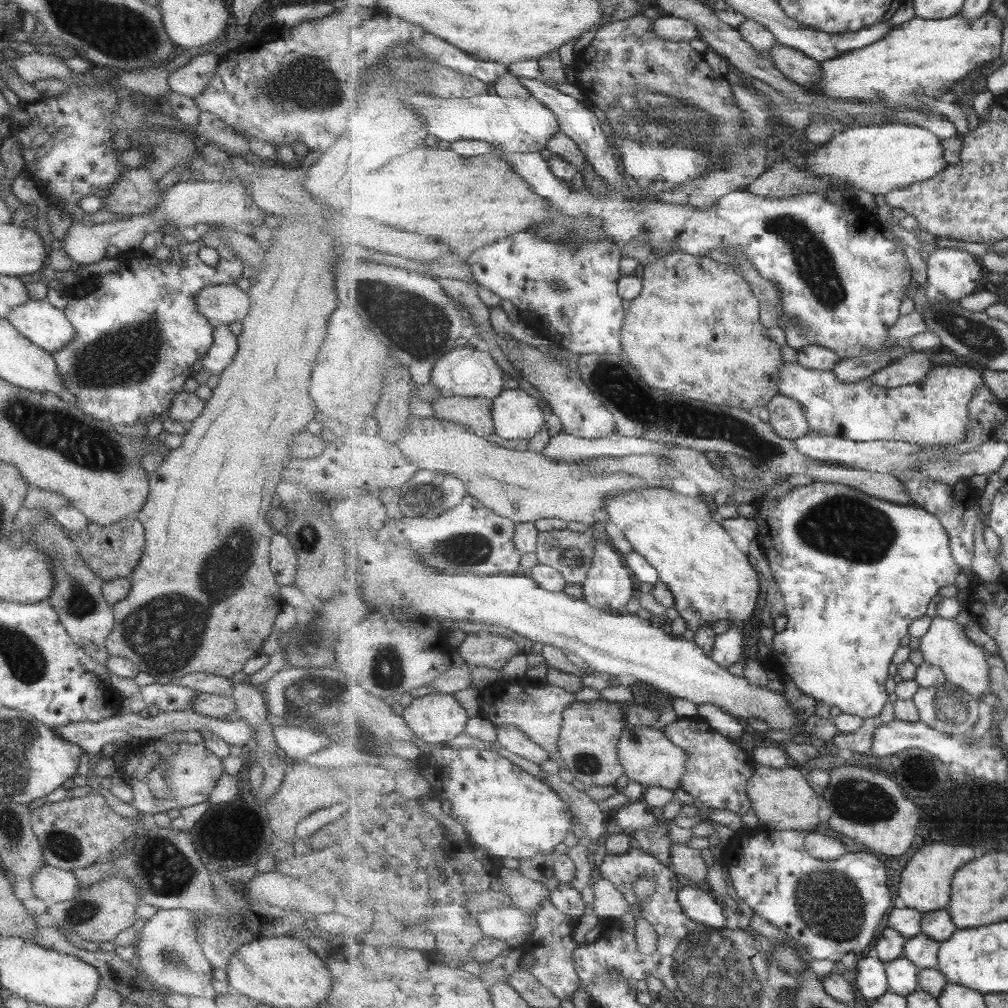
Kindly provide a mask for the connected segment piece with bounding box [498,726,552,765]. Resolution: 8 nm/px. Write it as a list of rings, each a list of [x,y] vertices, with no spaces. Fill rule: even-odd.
[[[499,726],[499,742],[509,751],[537,763],[543,764],[552,755],[543,746],[534,742],[518,726]]]

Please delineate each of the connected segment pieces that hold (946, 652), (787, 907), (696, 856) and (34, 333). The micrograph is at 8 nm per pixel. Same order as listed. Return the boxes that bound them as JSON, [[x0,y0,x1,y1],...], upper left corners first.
[[920,615,992,699],[726,829,894,963],[674,842,710,886],[6,300,76,353]]

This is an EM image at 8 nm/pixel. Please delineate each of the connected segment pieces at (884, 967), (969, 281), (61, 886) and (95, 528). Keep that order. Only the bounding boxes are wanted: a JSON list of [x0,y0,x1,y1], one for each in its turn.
[[857,956,890,1001],[928,246,985,302],[30,864,83,904],[62,516,146,582]]

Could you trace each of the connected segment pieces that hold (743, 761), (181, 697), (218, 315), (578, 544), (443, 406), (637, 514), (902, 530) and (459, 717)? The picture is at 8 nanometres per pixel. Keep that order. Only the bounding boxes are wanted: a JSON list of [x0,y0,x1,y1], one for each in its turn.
[[665,718,758,815],[140,683,199,712],[196,284,250,327],[537,529,599,585],[434,394,531,451],[606,488,762,632],[754,480,965,719],[404,692,471,745]]

